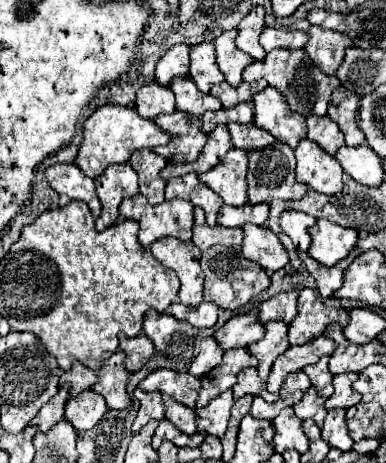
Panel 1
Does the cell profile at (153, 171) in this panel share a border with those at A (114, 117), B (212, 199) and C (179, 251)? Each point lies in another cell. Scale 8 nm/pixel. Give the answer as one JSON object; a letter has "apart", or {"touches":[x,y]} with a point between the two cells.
{"A":{"touches":[138,149]},"B":{"touches":[164,190]},"C":"apart"}

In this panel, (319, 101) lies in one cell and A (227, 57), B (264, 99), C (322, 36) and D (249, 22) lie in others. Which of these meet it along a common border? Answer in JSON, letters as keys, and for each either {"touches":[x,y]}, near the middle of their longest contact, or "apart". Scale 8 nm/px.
{"A":{"touches":[243,71]},"B":{"touches":[285,101]},"C":{"touches":[316,64]},"D":{"touches":[261,58]}}

